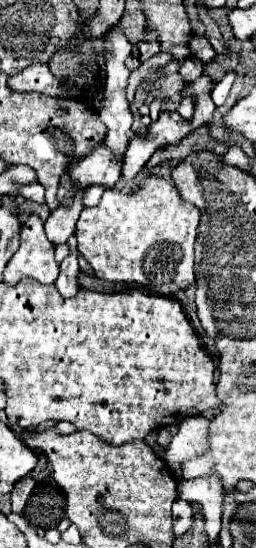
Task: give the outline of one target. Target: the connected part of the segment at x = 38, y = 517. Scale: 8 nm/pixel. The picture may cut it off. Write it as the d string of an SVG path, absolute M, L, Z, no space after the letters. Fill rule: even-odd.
M48 477L46 481L36 485L36 489L32 491L22 515L36 529L38 527L40 529L56 527L60 523L60 519L66 517L64 515L64 495L56 487L52 477Z

